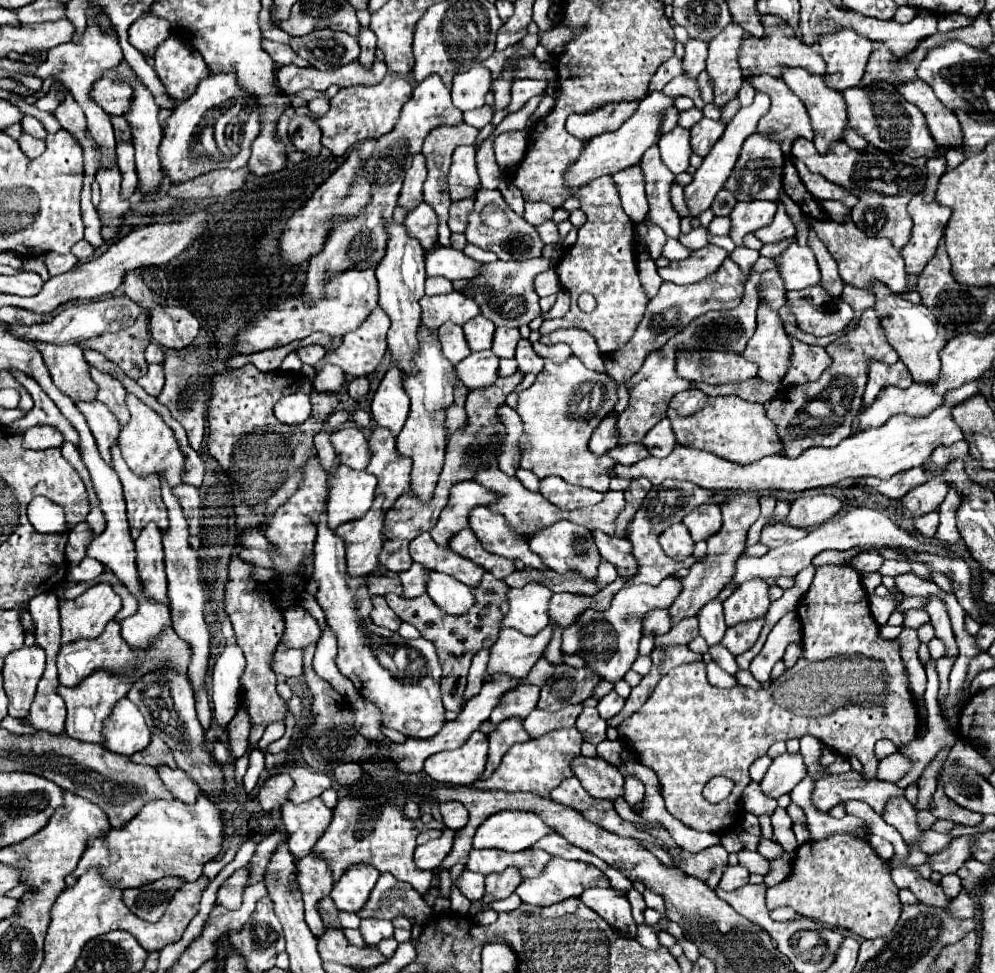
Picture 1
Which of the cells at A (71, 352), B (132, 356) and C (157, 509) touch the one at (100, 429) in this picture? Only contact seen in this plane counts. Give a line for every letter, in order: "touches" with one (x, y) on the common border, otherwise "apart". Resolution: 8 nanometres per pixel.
A: touches (85, 400)
B: apart
C: touches (111, 454)

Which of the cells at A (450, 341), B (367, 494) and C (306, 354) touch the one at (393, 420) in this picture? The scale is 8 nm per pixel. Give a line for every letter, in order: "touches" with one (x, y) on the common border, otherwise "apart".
A: apart
B: apart
C: apart

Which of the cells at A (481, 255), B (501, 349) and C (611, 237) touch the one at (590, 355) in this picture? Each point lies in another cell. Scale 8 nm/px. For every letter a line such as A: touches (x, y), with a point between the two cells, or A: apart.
A: apart
B: apart
C: touches (578, 328)

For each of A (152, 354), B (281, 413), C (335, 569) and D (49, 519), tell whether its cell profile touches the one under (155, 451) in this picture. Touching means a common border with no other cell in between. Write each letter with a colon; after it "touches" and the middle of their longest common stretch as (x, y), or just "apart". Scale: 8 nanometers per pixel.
A: apart
B: apart
C: apart
D: apart

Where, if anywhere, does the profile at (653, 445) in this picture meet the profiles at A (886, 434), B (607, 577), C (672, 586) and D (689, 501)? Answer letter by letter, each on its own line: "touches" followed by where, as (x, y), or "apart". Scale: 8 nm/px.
A: touches (663, 456)
B: apart
C: apart
D: apart

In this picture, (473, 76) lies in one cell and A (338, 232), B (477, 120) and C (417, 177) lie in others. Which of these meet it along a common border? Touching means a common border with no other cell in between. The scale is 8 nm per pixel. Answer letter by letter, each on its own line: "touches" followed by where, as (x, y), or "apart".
A: touches (452, 101)
B: touches (474, 108)
C: apart

